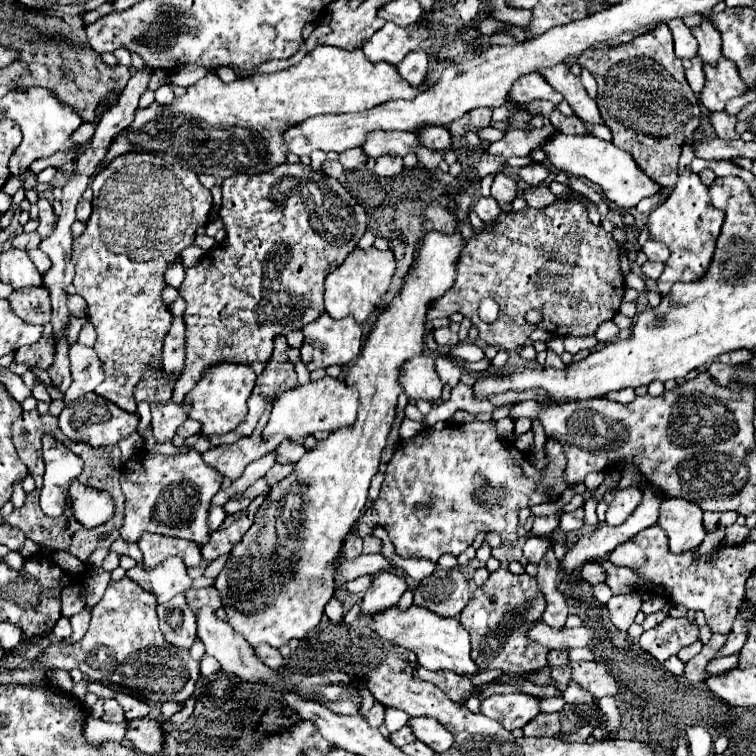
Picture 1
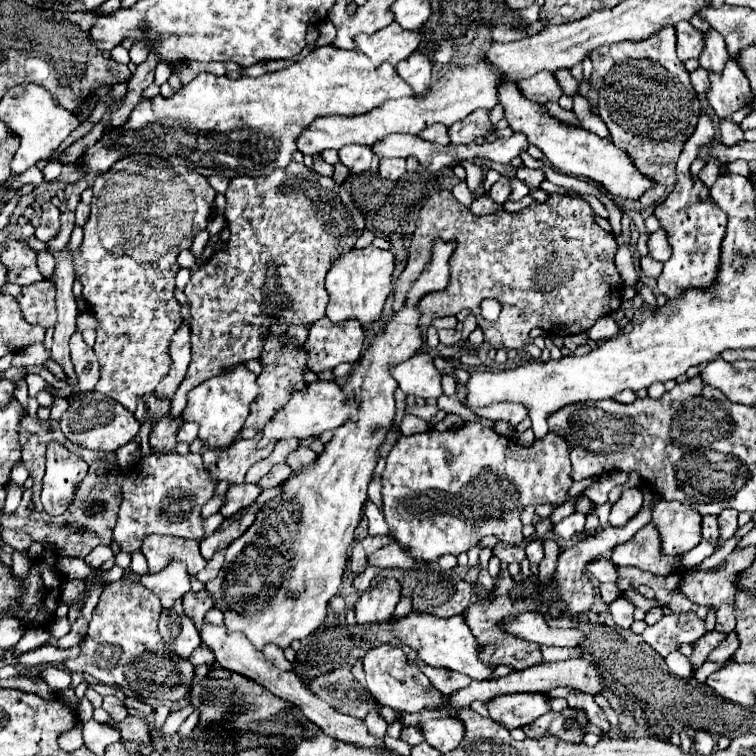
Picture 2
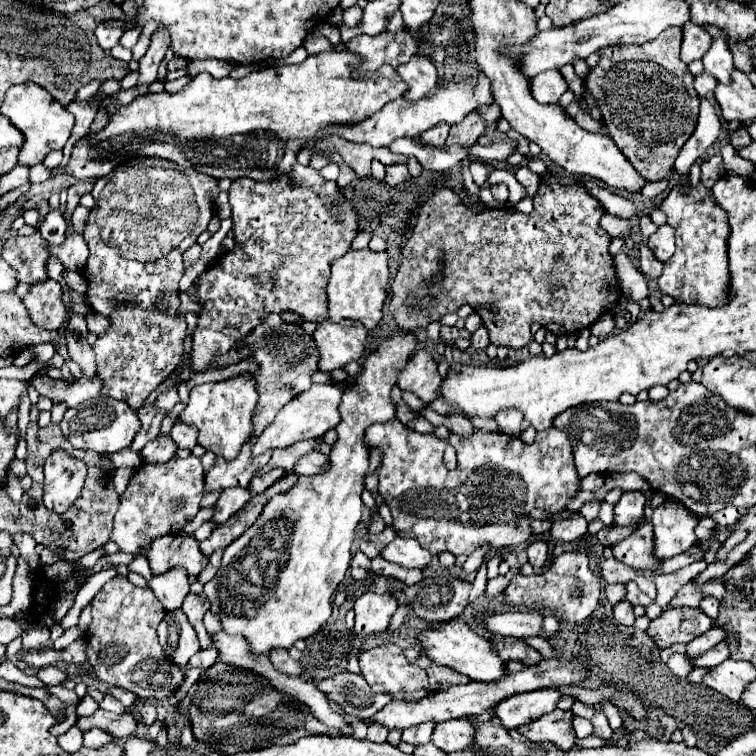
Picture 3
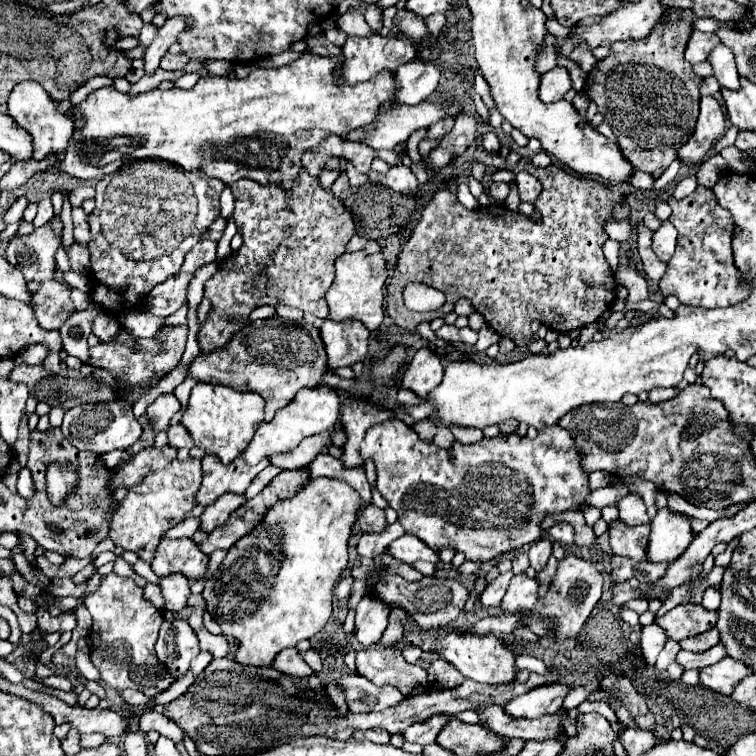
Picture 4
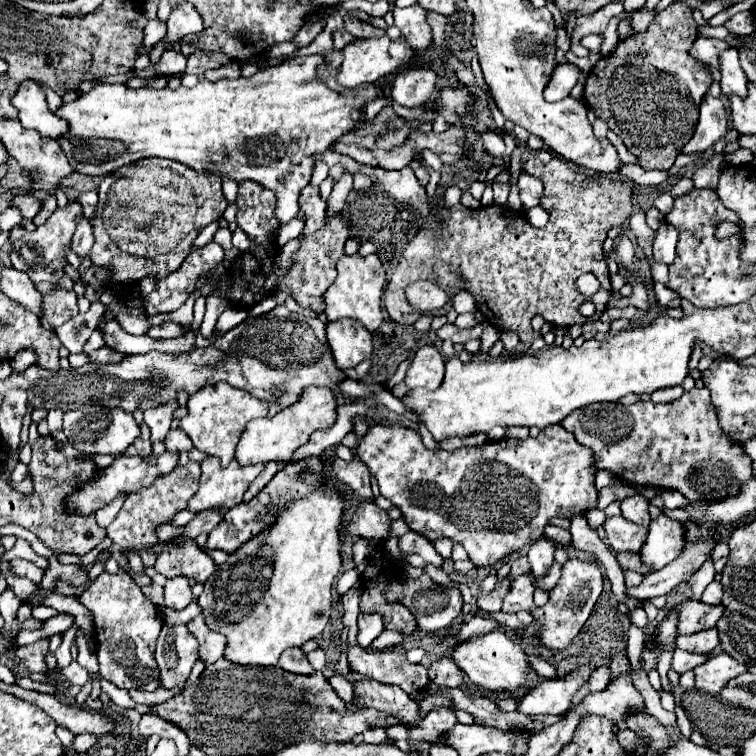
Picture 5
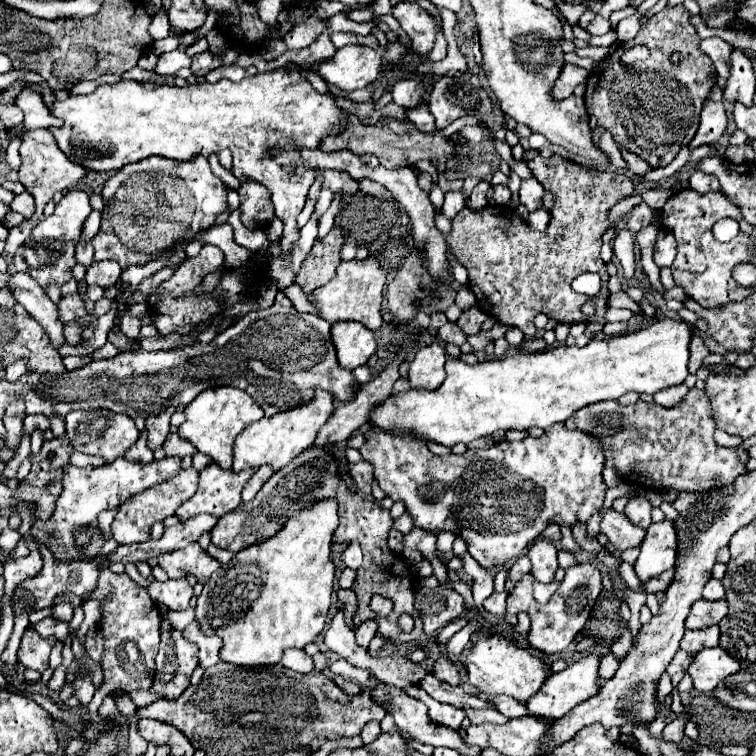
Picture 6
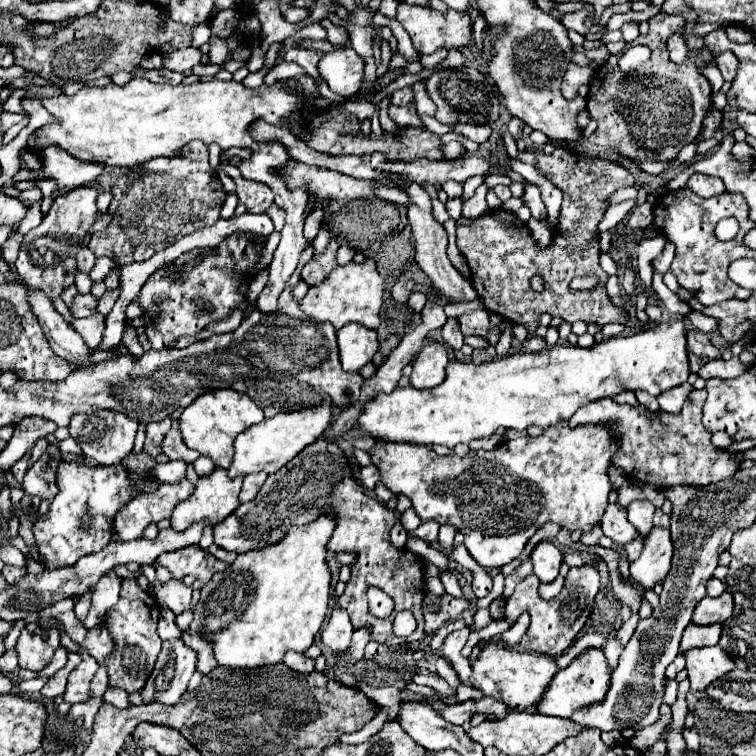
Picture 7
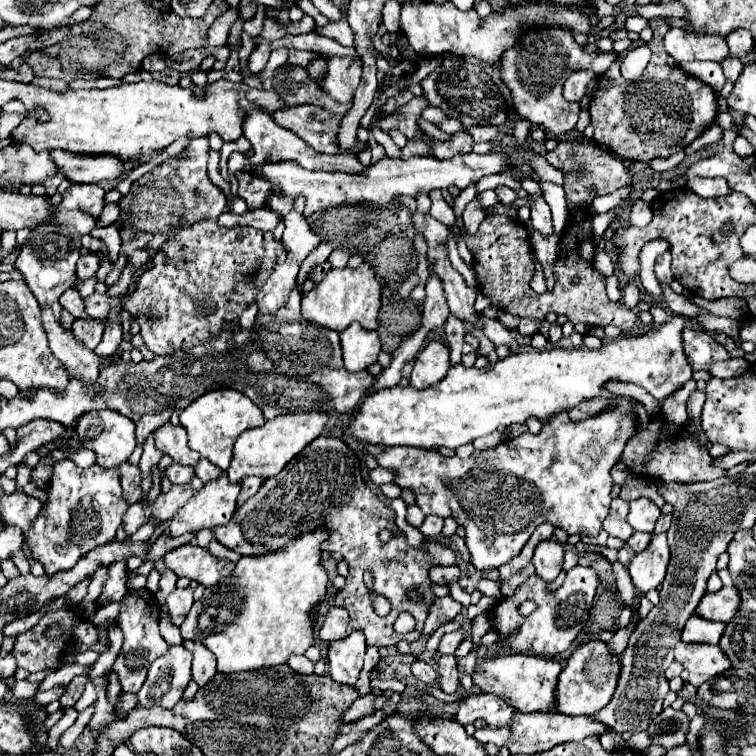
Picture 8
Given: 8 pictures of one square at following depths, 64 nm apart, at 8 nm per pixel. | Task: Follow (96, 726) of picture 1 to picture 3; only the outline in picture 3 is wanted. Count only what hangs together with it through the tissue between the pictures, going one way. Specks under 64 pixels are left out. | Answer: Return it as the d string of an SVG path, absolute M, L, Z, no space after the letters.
M100 730L84 732L84 746L86 748L100 748L100 746L106 746L110 742L112 742L112 736L106 732L100 732Z

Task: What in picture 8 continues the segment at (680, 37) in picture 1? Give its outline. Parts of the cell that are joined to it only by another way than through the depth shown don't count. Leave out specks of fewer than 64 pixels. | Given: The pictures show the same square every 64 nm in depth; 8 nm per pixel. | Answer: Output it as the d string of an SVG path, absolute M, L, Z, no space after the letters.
M726 56L722 60L722 68L724 68L724 76L730 80L730 82L736 82L740 78L740 72L744 70L744 64L738 60L738 58L732 58L732 56Z

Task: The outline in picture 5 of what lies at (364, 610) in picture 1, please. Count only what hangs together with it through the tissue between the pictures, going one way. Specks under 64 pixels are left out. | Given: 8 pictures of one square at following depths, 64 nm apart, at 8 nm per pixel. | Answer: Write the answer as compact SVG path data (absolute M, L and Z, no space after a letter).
M360 614L360 630L358 630L358 644L370 646L372 640L384 630L382 618L378 614Z

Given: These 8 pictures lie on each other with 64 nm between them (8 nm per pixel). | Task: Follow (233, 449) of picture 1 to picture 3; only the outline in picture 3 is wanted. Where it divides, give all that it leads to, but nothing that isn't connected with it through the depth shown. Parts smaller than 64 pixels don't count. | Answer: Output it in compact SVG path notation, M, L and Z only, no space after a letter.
M248 442L240 454L234 460L224 460L222 456L216 456L214 452L206 452L202 456L202 466L206 474L204 482L204 494L212 494L216 490L226 490L226 488L248 488L252 476L264 468L270 460L270 452L258 456L256 460L250 458L250 448L252 442Z

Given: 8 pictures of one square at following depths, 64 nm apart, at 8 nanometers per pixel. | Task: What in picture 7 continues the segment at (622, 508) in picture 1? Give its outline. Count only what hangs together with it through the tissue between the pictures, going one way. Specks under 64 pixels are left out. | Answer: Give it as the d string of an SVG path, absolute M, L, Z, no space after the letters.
M634 500L632 504L628 504L628 520L634 524L634 528L646 536L652 530L652 518L656 512L656 506L648 500Z

